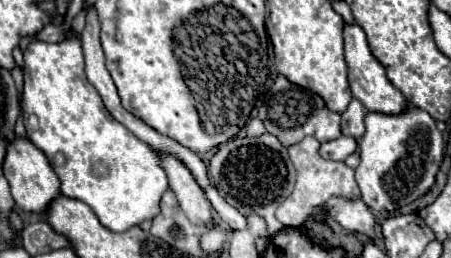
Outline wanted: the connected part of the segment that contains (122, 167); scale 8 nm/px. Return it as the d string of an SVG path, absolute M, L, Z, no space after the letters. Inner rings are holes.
M71 37L63 43L43 43L43 41L31 41L25 55L25 93L23 93L23 113L25 119L29 115L37 115L39 119L39 131L33 131L27 127L27 137L35 147L39 147L49 163L53 165L59 181L61 181L61 193L71 199L79 199L87 203L101 225L105 225L111 231L127 231L135 225L141 225L147 219L153 219L159 215L159 201L163 193L169 189L167 175L161 167L159 155L141 139L137 139L133 133L129 133L119 121L107 113L99 93L95 93L95 87L87 81L85 69L83 69L83 51L81 41L77 37ZM61 155L63 163L57 163L55 157ZM105 165L107 175L99 175L97 167Z

